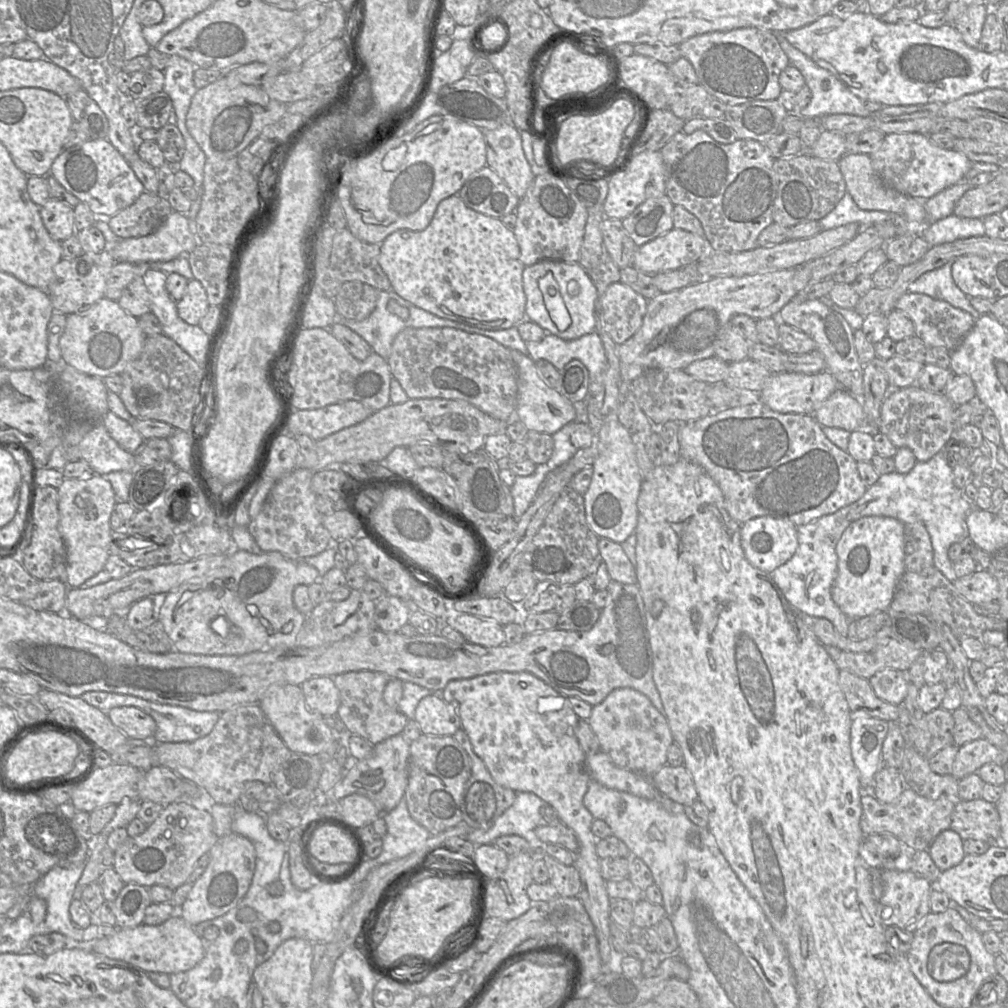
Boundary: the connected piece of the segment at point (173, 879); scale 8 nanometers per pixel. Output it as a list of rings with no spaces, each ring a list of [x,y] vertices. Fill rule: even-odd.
[[[175,801],[164,806],[156,820],[143,833],[134,837],[128,836],[114,851],[113,869],[125,884],[139,884],[146,888],[161,885],[175,890],[187,882],[198,859],[208,853],[218,839],[213,817],[208,811],[199,810],[186,801]]]

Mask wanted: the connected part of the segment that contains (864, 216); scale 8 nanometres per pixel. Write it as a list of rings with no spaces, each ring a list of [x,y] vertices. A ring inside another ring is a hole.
[[[846,192],[834,209],[818,222],[822,230],[828,230],[849,223],[860,223],[863,226],[868,226],[884,221],[898,220],[899,218],[902,217],[891,212],[862,210],[855,203],[851,194]]]

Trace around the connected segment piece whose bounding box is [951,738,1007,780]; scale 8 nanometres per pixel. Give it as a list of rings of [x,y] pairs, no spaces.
[[[980,738],[959,747],[951,775],[961,780],[987,763],[1007,765],[1006,755],[985,738]]]

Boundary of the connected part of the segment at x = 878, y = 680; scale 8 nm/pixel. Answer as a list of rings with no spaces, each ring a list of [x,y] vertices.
[[[883,669],[868,681],[881,700],[897,706],[904,702],[908,692],[907,671]]]

